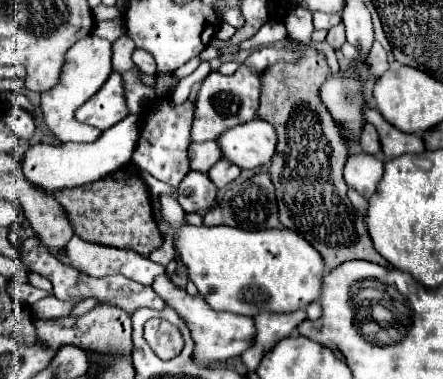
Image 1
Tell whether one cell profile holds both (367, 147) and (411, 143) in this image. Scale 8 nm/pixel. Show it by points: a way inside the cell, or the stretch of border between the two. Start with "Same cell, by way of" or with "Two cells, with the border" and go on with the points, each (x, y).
Two cells, with the border (365, 122), (371, 123), (378, 132), (379, 142), (381, 145), (380, 156)

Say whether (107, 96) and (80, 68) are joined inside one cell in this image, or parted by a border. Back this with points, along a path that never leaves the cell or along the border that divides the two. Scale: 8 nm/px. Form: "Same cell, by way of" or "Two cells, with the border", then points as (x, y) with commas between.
Two cells, with the border (101, 132), (91, 125), (80, 123), (75, 118), (75, 114), (92, 95), (95, 95), (100, 90), (100, 87), (104, 85), (113, 70)

